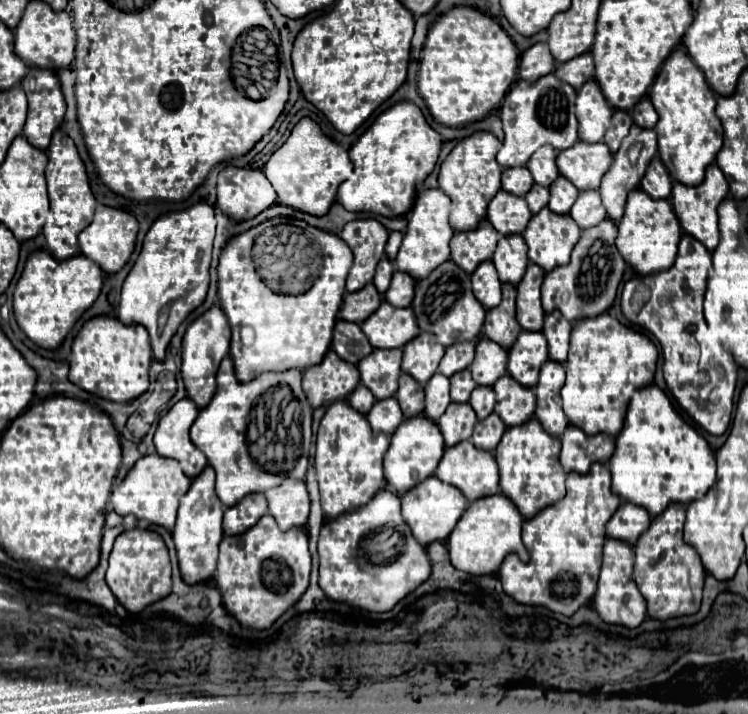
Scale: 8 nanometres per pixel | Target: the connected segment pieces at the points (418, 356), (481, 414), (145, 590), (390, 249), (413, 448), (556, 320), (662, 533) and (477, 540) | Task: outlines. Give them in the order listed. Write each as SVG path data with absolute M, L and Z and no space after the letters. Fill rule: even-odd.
M421 333L417 339L411 339L403 347L403 365L401 369L409 373L413 379L417 379L421 385L425 385L435 373L441 357L445 355L445 347L435 341L435 335Z
M475 387L469 399L471 407L477 413L477 419L485 419L489 413L493 413L495 407L495 391L493 387Z
M149 529L123 531L113 545L107 569L107 585L119 603L131 611L139 613L147 605L167 597L171 593L171 563L167 547L159 533Z
M393 231L393 233L389 235L389 241L387 241L387 247L385 247L385 253L387 253L387 257L389 257L391 261L395 259L397 251L399 251L399 245L401 245L401 239L403 239L403 235L401 235L399 231Z
M417 415L417 417L405 419L405 423L401 423L401 427L397 427L397 431L393 433L389 451L385 453L383 465L385 465L387 483L395 489L397 495L403 495L405 491L409 491L417 483L421 483L421 479L427 479L435 473L437 463L443 457L443 451L445 451L443 435L429 417Z
M553 311L545 315L545 327L543 335L549 343L549 359L563 363L567 359L567 351L570 346L571 323L559 313Z
M671 503L661 515L653 519L649 531L645 531L645 535L641 535L635 545L633 581L647 601L649 617L659 621L665 621L669 617L693 615L699 611L701 605L705 569L697 551L683 541L685 519L686 507L681 503Z
M491 495L473 501L447 539L447 549L453 567L469 575L495 575L503 559L523 547L521 525L523 517L517 507L513 507L513 501L509 497Z

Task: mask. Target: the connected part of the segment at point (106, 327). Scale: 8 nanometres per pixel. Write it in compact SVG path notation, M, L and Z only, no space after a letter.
M105 315L89 319L77 333L69 355L69 381L81 389L109 401L133 401L149 387L151 345L143 327L123 325L119 319Z

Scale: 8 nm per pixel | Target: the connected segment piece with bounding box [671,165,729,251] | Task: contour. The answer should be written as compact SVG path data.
M709 165L705 171L705 179L701 185L697 187L687 187L683 183L675 183L673 185L673 193L671 193L671 205L673 211L681 223L681 227L693 235L697 241L701 241L709 251L713 251L719 243L719 229L717 229L717 205L727 197L729 193L729 185L725 175L721 173L721 169L717 165Z

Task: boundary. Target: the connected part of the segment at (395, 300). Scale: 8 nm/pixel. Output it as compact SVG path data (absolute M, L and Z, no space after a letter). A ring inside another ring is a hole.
M393 273L393 281L391 287L385 293L385 301L391 303L393 307L409 307L413 301L413 287L415 287L415 279L407 273Z

